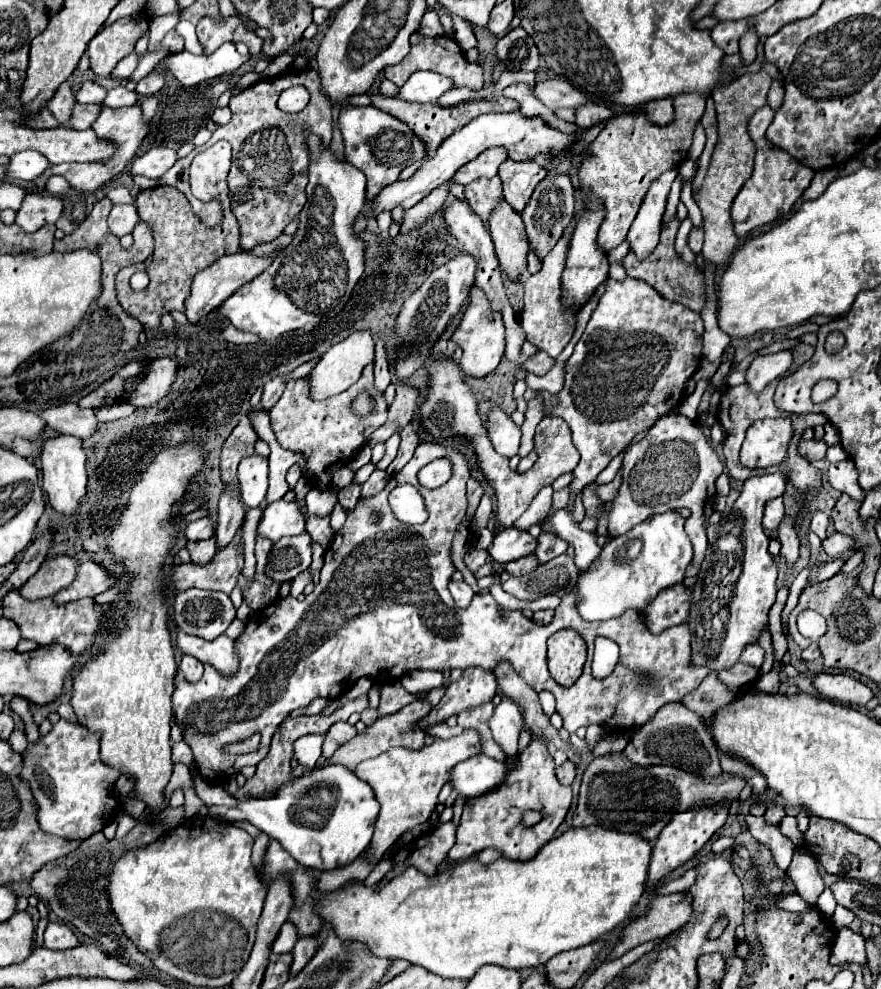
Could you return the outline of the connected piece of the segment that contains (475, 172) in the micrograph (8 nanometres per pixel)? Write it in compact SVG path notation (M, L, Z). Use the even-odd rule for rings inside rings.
M499 146L499 148L487 148L483 150L475 160L467 162L463 168L459 168L459 172L455 174L455 182L459 184L469 184L477 178L491 178L497 174L499 166L507 160L507 152Z

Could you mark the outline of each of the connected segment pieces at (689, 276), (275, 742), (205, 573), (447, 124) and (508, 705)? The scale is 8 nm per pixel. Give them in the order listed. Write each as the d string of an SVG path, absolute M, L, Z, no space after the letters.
M673 218L669 222L669 226L661 232L661 242L657 244L657 248L651 252L649 258L645 260L637 260L631 252L625 256L623 260L623 266L627 270L627 274L631 278L637 278L637 280L643 280L647 284L651 284L663 298L667 300L673 300L673 302L681 302L685 304L687 308L695 310L695 312L701 312L705 308L705 276L703 272L697 270L695 264L683 264L679 260L679 256L675 254L675 248L673 248L673 242L675 242L675 234L677 234L677 228L679 228L679 220Z
M362 695L357 700L349 700L347 696L341 696L339 697L339 708L333 714L329 714L329 716L297 716L297 718L287 716L279 724L279 728L277 728L277 732L275 732L275 736L271 740L269 754L257 764L255 776L245 782L245 786L239 790L239 796L243 796L243 798L267 798L267 796L273 796L281 786L285 786L287 782L293 780L291 764L289 762L293 758L293 742L299 736L303 736L303 734L323 734L323 732L327 732L327 728L331 724L335 724L339 720L347 720L353 712L363 712L368 707L368 704L369 700L367 695Z
M241 532L233 538L229 546L223 550L217 550L213 560L207 566L195 566L195 564L179 564L171 566L169 582L175 590L187 590L191 586L207 588L207 590L221 590L225 594L231 594L231 590L237 584L237 576L243 568L243 554L239 552Z
M369 94L369 98L371 98L371 106L399 118L401 122L405 122L415 132L415 136L425 144L427 150L435 150L447 136L451 136L455 130L463 128L465 124L469 124L473 118L477 118L481 114L519 110L519 104L515 100L509 100L509 98L503 98L503 96L499 96L495 100L469 100L469 102L461 102L457 106L449 106L449 108L443 108L439 104L411 104L411 102L391 98L391 96L383 96L383 94Z
M503 698L501 704L495 706L495 712L489 720L489 728L493 732L495 742L503 748L507 758L515 758L517 754L517 738L523 728L523 714L513 700Z

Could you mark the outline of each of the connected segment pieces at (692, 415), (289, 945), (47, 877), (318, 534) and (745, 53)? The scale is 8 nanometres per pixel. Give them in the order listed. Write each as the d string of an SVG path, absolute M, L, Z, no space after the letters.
M701 378L699 382L697 382L697 386L695 386L695 391L692 395L685 397L682 400L678 412L687 416L690 420L696 420L698 416L698 406L701 401L701 397L703 392L705 392L705 388L709 386L709 382L711 382L711 378Z
M285 922L283 926L281 926L281 930L279 930L279 936L277 936L277 940L275 940L275 944L273 944L273 952L275 954L287 954L287 952L291 952L293 950L293 946L295 946L295 942L297 942L297 928L293 926L293 922Z
M119 778L117 784L115 784L115 792L119 794L119 800L121 800L124 810L133 818L137 818L137 826L123 838L107 840L103 834L95 834L95 836L83 840L77 850L69 852L67 856L55 860L51 864L45 864L31 878L29 884L35 890L35 894L39 894L43 900L47 900L49 908L55 912L55 916L59 920L75 926L85 936L95 938L101 944L101 948L107 950L107 954L121 960L123 964L137 964L145 970L155 970L151 958L147 954L141 954L139 948L135 948L135 944L125 936L121 924L117 922L117 918L111 910L109 896L107 896L107 886L109 886L109 876L115 868L115 862L125 852L137 850L137 848L143 848L143 846L155 842L161 836L161 832L157 828L151 828L149 822L141 816L143 814L143 802L133 800L131 780Z
M303 505L300 510L302 514L305 514L305 524L307 524L309 536L311 536L315 542L319 542L323 548L327 548L329 542L333 540L333 530L331 530L331 526L329 526L329 516L325 516L325 518L311 516L311 514L307 514L306 505Z
M747 32L747 36L743 36L743 40L739 42L741 46L741 56L745 60L745 64L751 64L757 58L757 36L755 32Z

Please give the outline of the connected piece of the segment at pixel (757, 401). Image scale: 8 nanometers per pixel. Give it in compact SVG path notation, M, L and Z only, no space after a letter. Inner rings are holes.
M778 381L772 382L763 390L763 392L753 392L747 384L741 384L741 386L735 386L735 388L727 388L721 396L721 402L719 402L719 410L717 410L717 420L719 424L723 426L725 430L725 446L723 446L723 452L725 452L725 466L729 470L729 474L735 478L735 480L747 480L751 478L755 472L751 472L749 468L743 468L739 460L739 452L741 445L745 439L745 430L749 424L753 424L757 419L765 418L779 418L786 417L785 412L781 412L775 404L773 404L773 396L777 387Z

